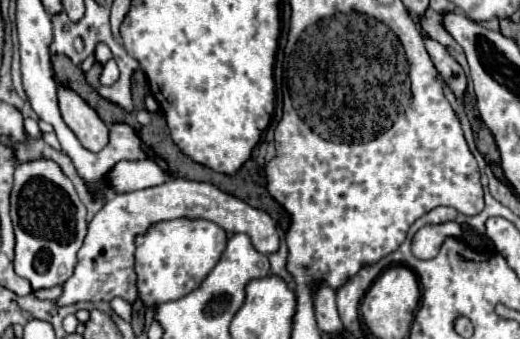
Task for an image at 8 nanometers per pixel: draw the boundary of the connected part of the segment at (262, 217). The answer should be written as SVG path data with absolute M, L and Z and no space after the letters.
M172 178L160 186L144 188L128 194L110 194L104 206L96 212L92 222L88 224L88 234L78 250L78 266L74 274L66 280L64 292L58 298L58 304L74 304L74 302L110 302L120 296L128 302L134 302L138 296L136 290L136 272L134 272L134 250L136 236L148 232L150 226L174 220L174 218L190 218L190 220L210 220L222 226L228 234L244 232L250 236L254 248L260 254L278 252L278 232L276 224L264 210L252 208L250 204L218 190L206 182L194 182L186 178Z

